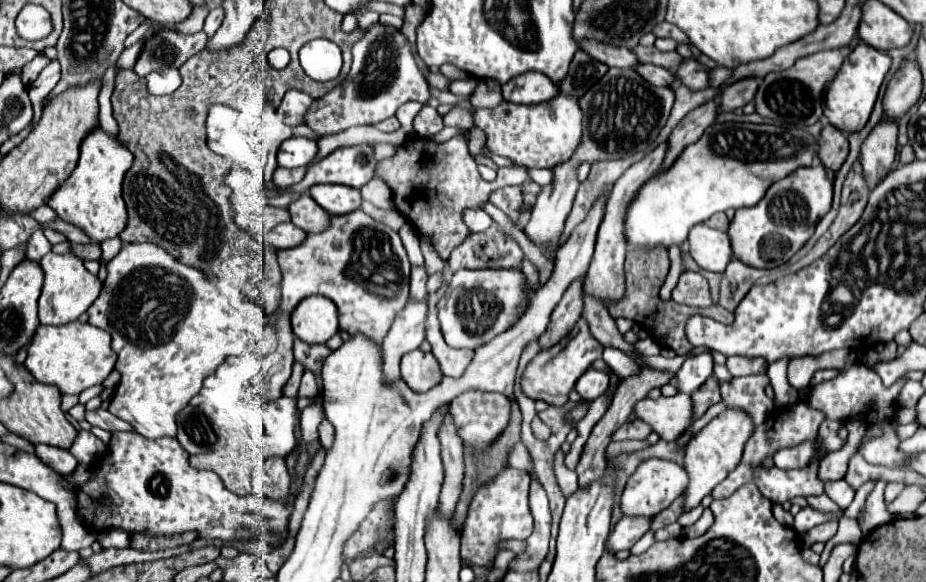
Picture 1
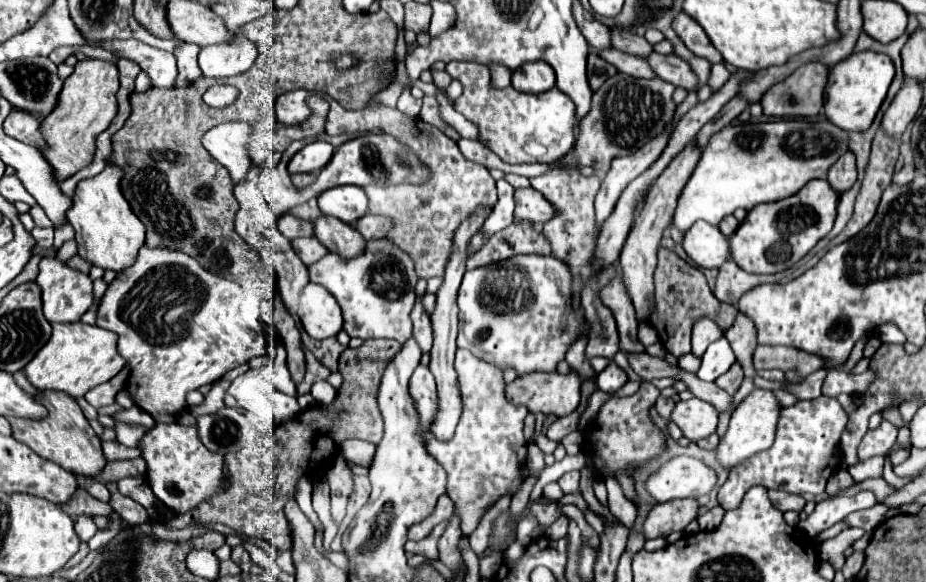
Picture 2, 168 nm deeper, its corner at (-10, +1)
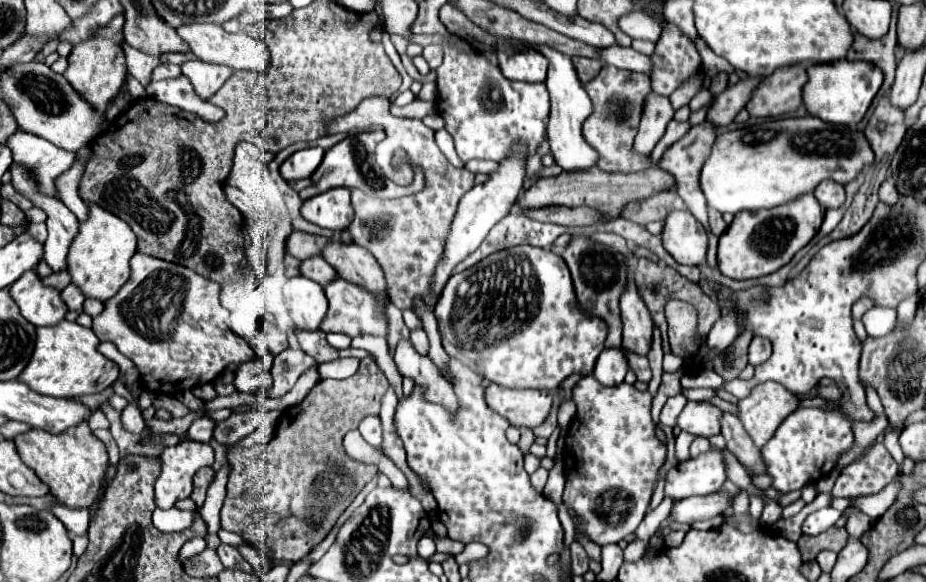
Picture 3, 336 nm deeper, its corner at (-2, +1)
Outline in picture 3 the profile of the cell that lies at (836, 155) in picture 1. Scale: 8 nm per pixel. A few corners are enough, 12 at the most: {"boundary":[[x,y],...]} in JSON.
{"boundary":[[821,181],[813,195],[823,209],[837,209],[845,189]]}

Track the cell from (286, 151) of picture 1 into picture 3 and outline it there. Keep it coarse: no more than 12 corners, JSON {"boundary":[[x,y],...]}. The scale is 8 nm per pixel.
{"boundary":[[305,147],[279,167],[285,181],[311,177],[321,147]]}

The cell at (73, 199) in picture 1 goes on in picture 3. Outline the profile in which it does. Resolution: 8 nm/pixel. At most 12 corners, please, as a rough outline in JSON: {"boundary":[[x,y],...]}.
{"boundary":[[89,203],[69,251],[83,297],[109,301],[131,277],[137,237]]}

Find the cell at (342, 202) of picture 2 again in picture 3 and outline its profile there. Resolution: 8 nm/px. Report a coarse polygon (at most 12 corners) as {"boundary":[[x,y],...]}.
{"boundary":[[337,187],[303,203],[303,217],[343,231],[353,221],[351,191]]}

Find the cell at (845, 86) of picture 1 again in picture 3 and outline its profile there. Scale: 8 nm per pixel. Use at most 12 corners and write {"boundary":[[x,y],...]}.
{"boundary":[[865,61],[807,69],[803,103],[827,123],[855,127],[883,73]]}

